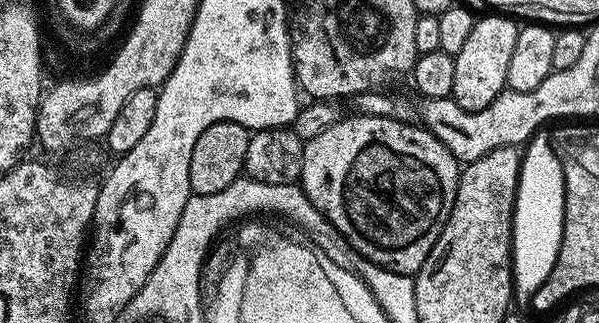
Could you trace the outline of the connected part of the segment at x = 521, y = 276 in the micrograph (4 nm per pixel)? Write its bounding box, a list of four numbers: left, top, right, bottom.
[511,132,563,307]

